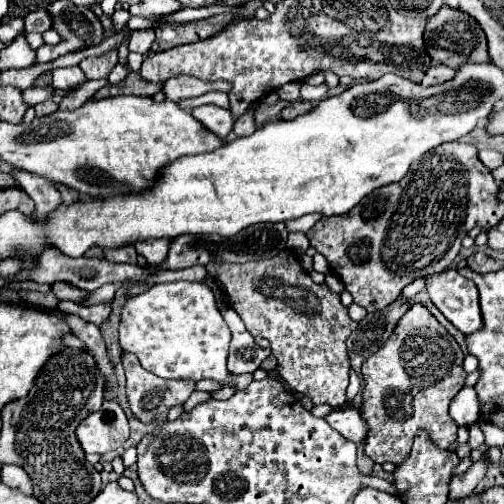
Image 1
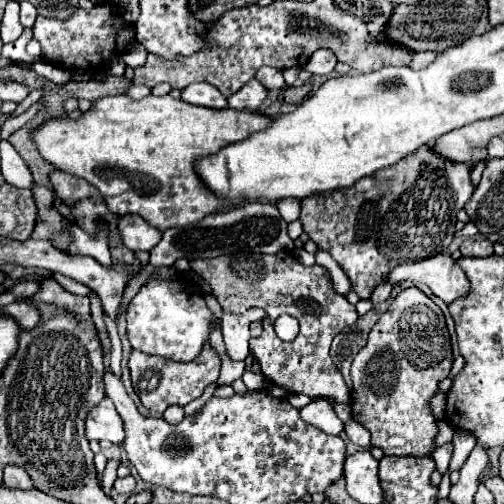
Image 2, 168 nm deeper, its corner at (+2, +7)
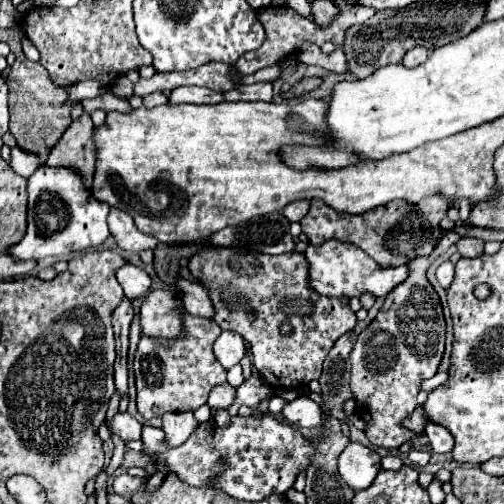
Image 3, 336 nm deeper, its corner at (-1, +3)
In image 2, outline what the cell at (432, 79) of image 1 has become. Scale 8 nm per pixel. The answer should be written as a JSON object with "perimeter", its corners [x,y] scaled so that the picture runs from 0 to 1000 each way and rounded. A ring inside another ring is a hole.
{"perimeter":[[[831,103],[831,107],[823,107],[823,115],[819,115],[819,123],[815,123],[815,135],[819,135],[819,139],[835,139],[835,135],[843,135],[847,127],[855,127],[863,115],[867,115],[863,103]]]}

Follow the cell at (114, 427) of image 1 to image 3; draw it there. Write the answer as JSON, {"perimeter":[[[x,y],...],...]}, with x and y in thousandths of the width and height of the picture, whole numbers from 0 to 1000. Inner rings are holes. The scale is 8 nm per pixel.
{"perimeter":[[[254,817],[230,821],[230,829],[222,837],[222,853],[230,861],[238,861],[238,869],[250,877],[278,873],[278,865],[282,865],[282,841],[270,829],[262,829]]]}

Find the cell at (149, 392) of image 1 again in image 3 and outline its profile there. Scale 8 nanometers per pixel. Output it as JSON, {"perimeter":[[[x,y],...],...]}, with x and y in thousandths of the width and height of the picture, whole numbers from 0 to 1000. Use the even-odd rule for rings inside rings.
{"perimeter":[[[373,619],[361,623],[365,635],[365,667],[357,671],[302,671],[278,667],[278,683],[266,710],[266,742],[270,742],[270,806],[274,817],[298,833],[310,825],[325,825],[329,817],[369,817],[389,813],[413,794],[413,782],[425,766],[448,758],[448,734],[429,714],[421,698],[421,675],[437,667],[437,647],[425,635],[381,627]]]}

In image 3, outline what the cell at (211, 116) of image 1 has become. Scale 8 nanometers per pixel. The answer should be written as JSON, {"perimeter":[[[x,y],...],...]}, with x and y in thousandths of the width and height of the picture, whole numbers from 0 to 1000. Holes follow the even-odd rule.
{"perimeter":[[[353,171],[333,190],[337,206],[433,206],[440,198],[437,183],[397,171]]]}

